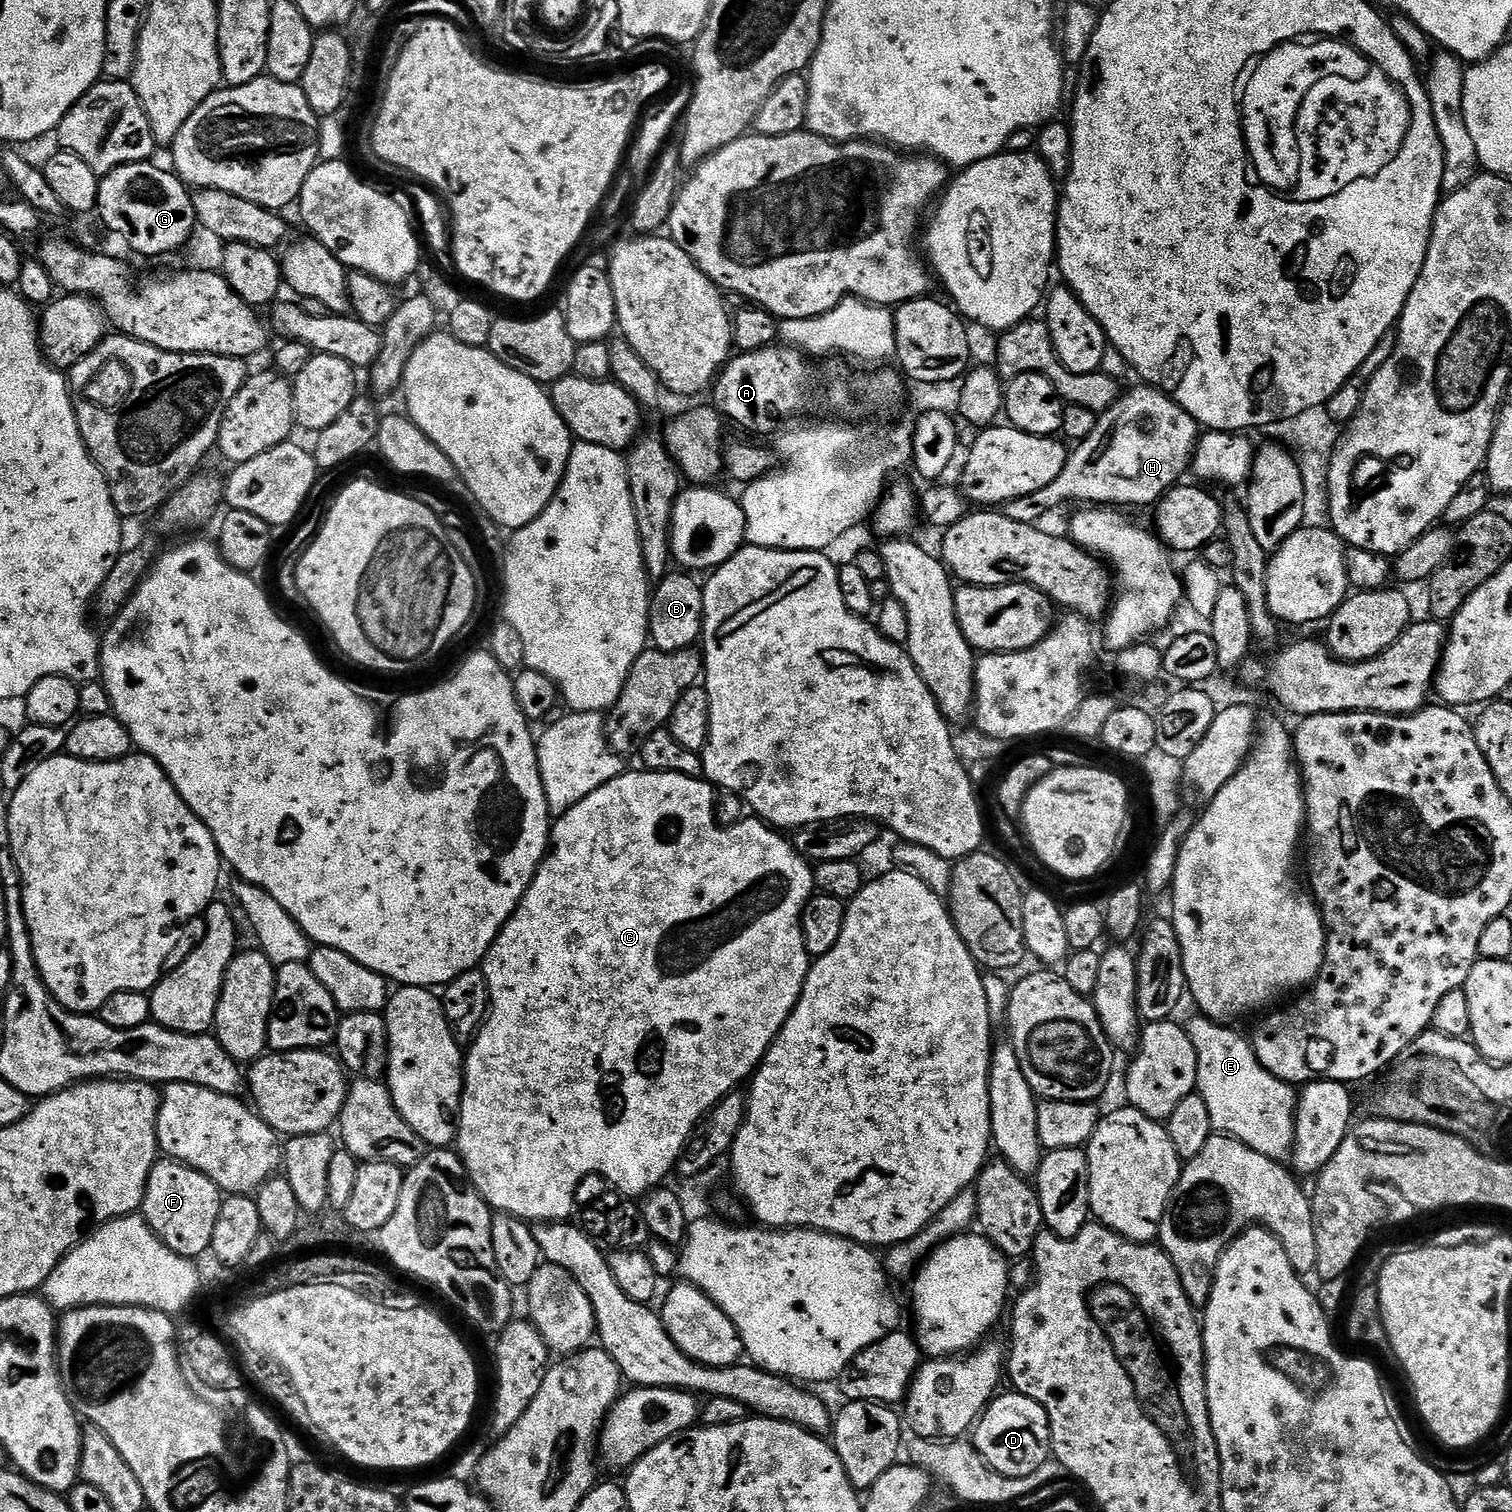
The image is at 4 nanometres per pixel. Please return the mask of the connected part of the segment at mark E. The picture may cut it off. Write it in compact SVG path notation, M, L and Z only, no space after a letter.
M1196 1014L1186 1024L1190 1042L1194 1042L1194 1050L1198 1054L1198 1078L1196 1087L1200 1097L1206 1102L1206 1110L1210 1110L1210 1122L1217 1133L1233 1136L1238 1142L1250 1146L1250 1150L1258 1150L1258 1154L1266 1154L1271 1160L1287 1161L1292 1154L1292 1143L1296 1137L1296 1101L1298 1092L1293 1085L1279 1080L1270 1070L1258 1062L1251 1043L1244 1040L1232 1029L1215 1020L1209 1020L1203 1014Z

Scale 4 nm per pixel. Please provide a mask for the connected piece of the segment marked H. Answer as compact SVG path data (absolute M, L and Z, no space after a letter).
M1140 384L1097 417L1094 430L1077 443L1064 464L1062 474L1029 496L1002 505L1006 518L1036 524L1063 500L1078 500L1096 506L1155 505L1169 488L1175 487L1189 471L1200 426L1171 396L1151 385Z

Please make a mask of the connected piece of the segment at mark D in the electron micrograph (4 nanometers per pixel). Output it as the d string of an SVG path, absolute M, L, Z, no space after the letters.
M1008 1390L1005 1396L997 1395L986 1408L987 1415L979 1425L980 1432L973 1431L971 1443L978 1446L978 1456L985 1465L1009 1480L1026 1478L1034 1470L1045 1467L1052 1456L1052 1431L1046 1410L1034 1398Z

